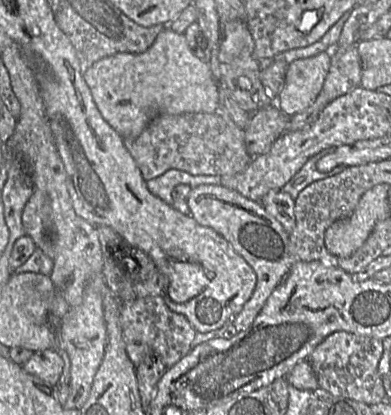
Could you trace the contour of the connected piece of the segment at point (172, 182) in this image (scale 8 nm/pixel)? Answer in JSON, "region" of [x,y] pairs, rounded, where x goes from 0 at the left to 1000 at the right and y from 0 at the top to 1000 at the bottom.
{"region":[[[437,407],[412,424],[373,436],[379,458],[422,489],[442,489],[440,463],[453,446],[473,443],[491,453],[517,443],[563,443],[563,424],[547,422],[491,422],[471,412]]]}

